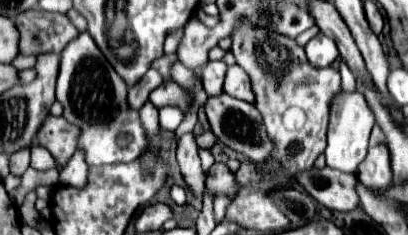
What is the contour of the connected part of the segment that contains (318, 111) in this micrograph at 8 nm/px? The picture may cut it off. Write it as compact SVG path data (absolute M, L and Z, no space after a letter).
M241 22L233 34L231 52L237 64L251 76L257 108L263 116L275 150L267 162L241 162L237 170L239 182L287 182L301 170L313 166L315 158L325 150L325 134L329 124L329 102L341 90L341 76L335 68L313 68L295 40L277 32Z

